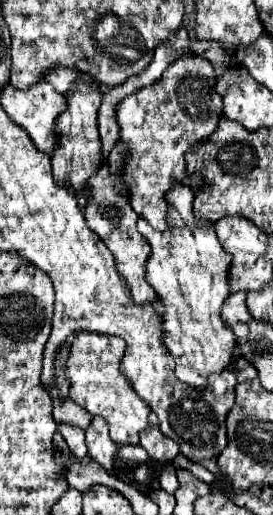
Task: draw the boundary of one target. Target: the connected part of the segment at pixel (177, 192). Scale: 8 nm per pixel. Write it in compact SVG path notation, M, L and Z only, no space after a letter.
M175 184L169 194L167 200L171 204L169 214L167 214L167 222L171 224L169 232L157 232L151 228L149 222L145 222L143 218L139 220L139 232L147 238L147 242L151 244L151 258L147 262L147 282L155 288L157 296L161 298L161 312L163 312L163 334L165 334L165 346L167 350L173 354L175 358L175 376L195 388L195 390L205 390L207 388L207 376L209 374L219 374L223 370L227 370L233 364L233 354L235 354L235 346L237 346L237 338L233 334L233 330L229 330L229 326L225 326L225 322L221 320L221 306L223 302L229 298L231 290L229 290L229 254L221 248L213 224L211 222L197 222L193 216L193 192L183 186L183 184Z

